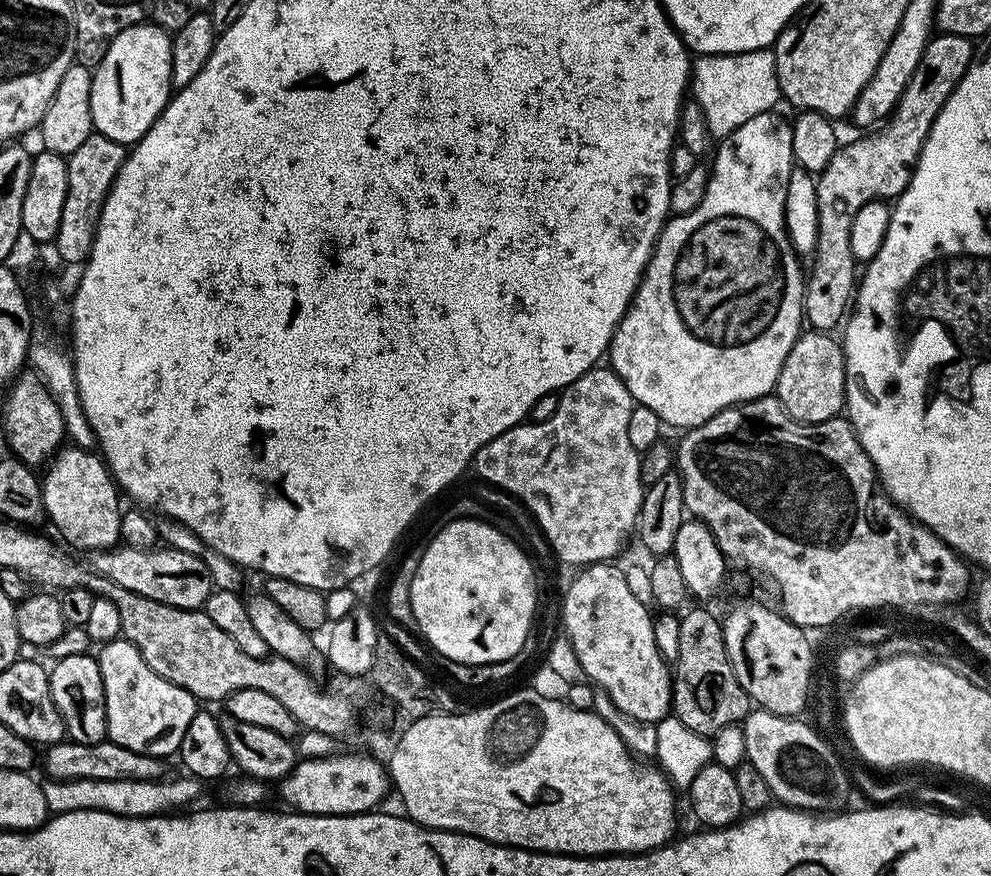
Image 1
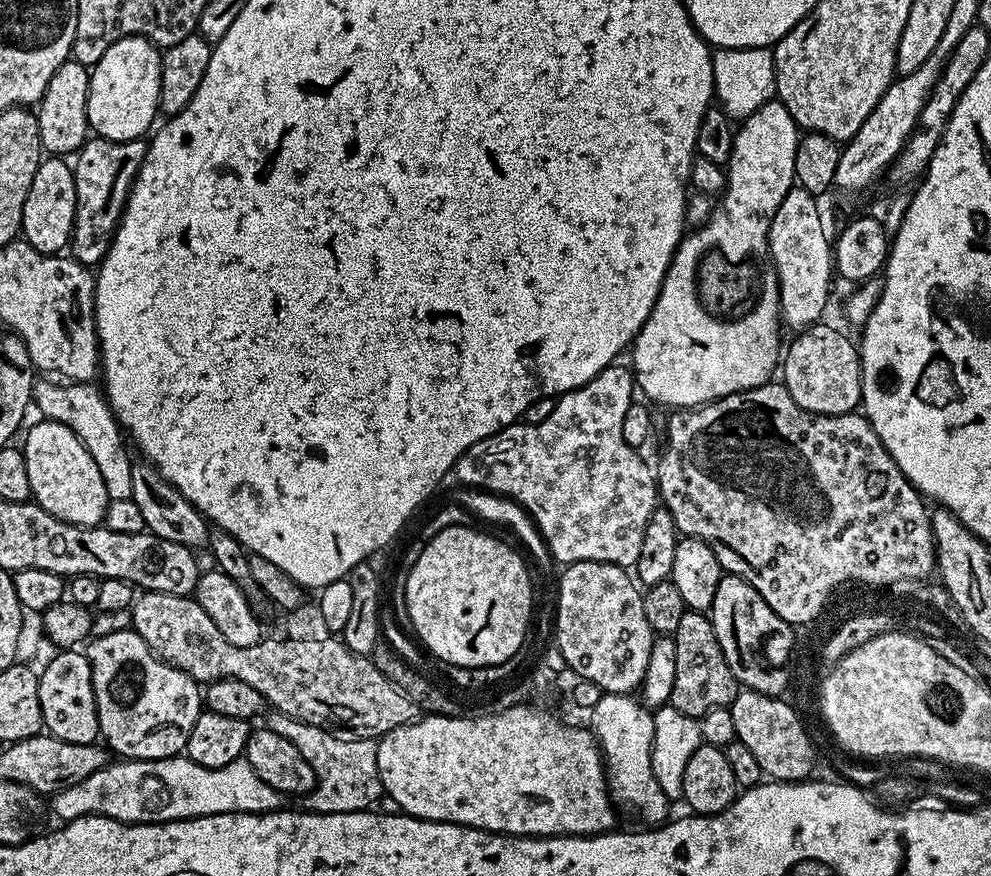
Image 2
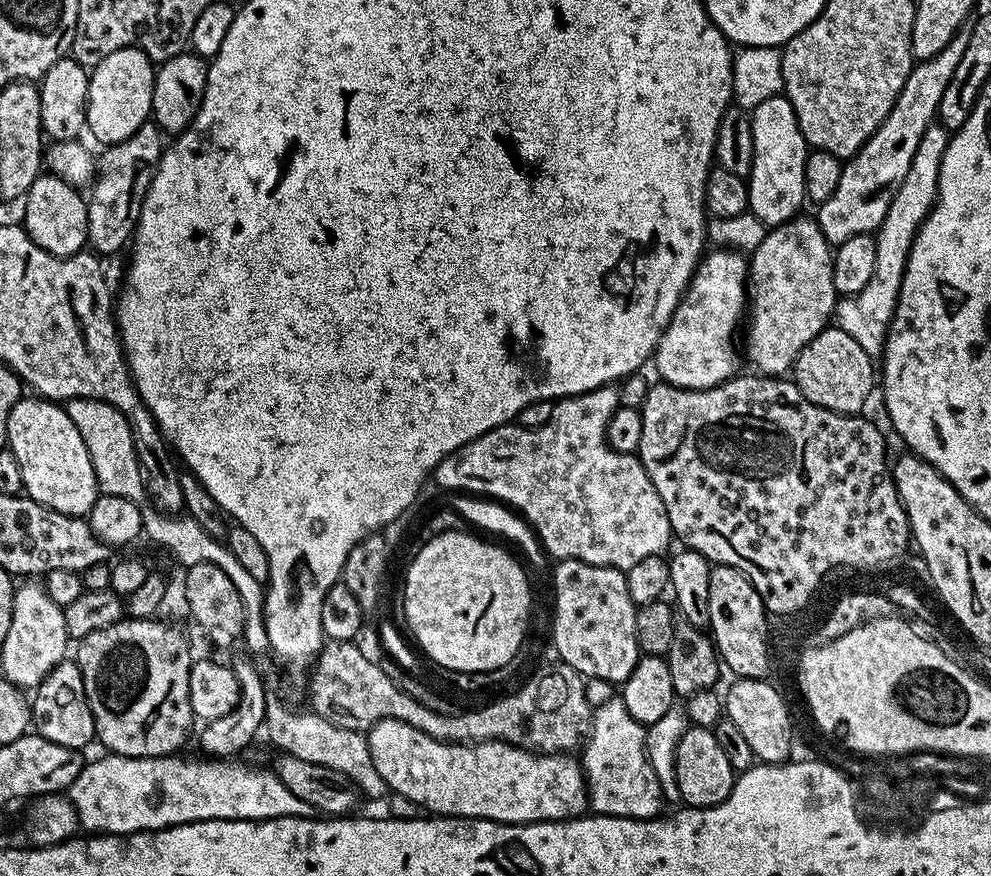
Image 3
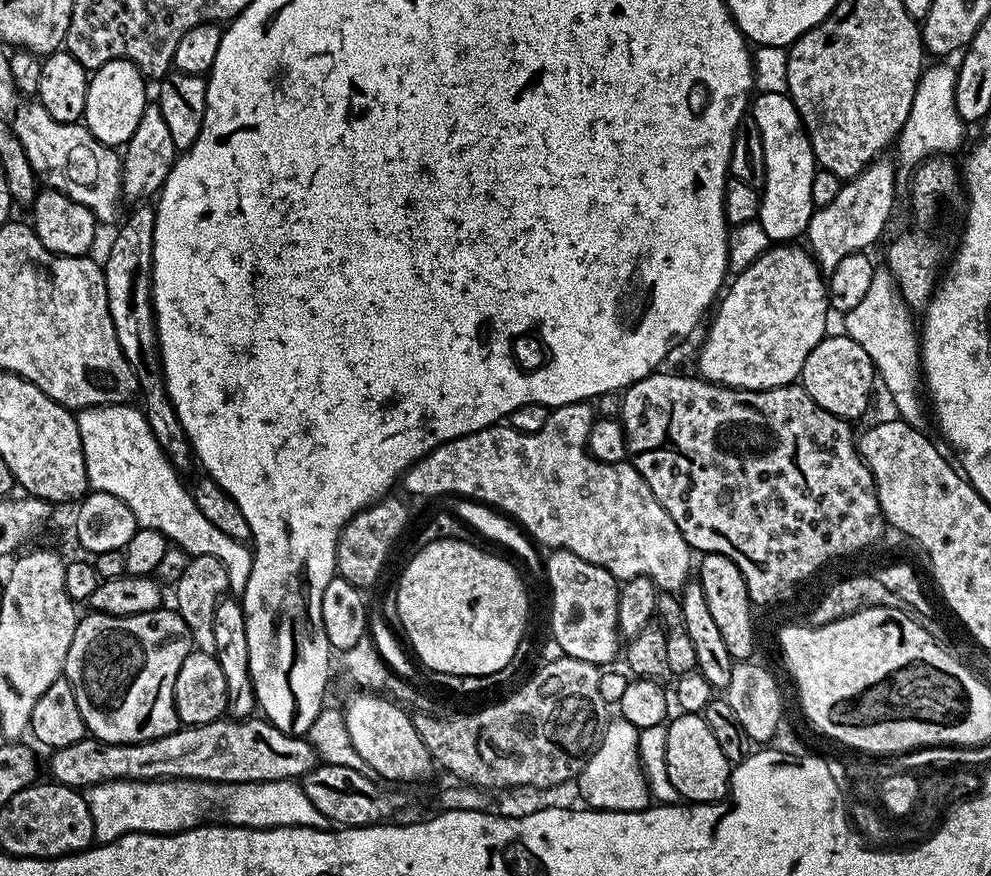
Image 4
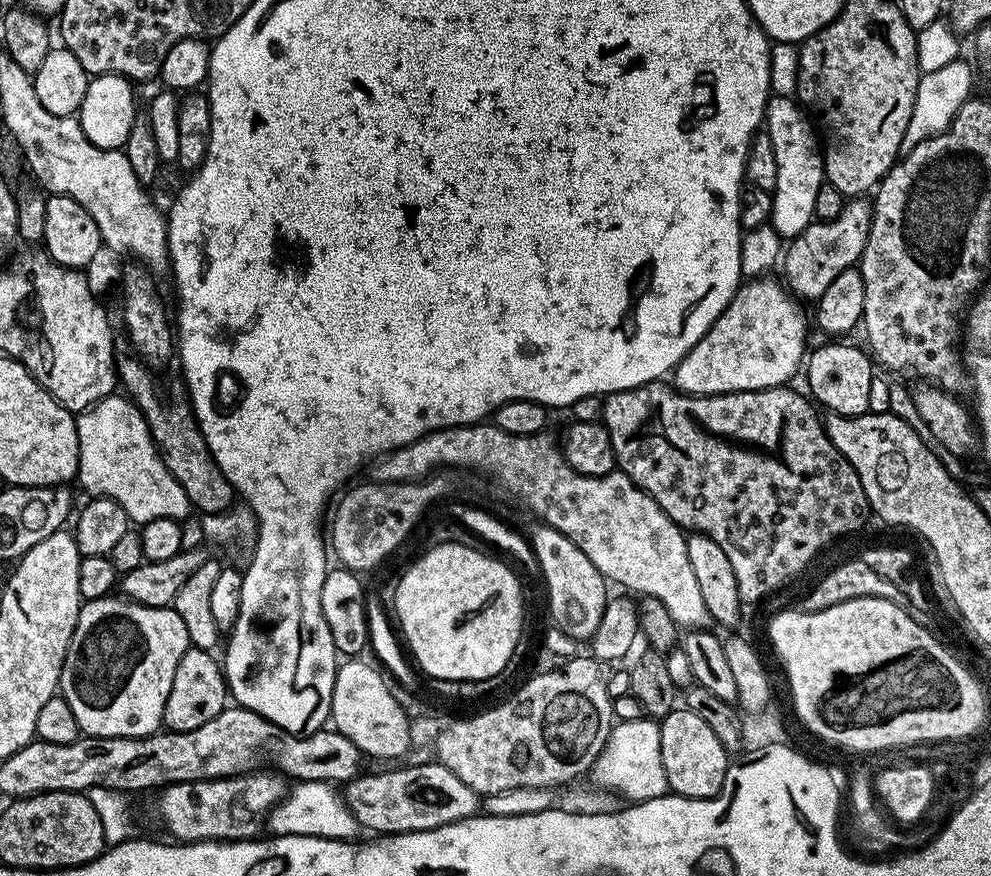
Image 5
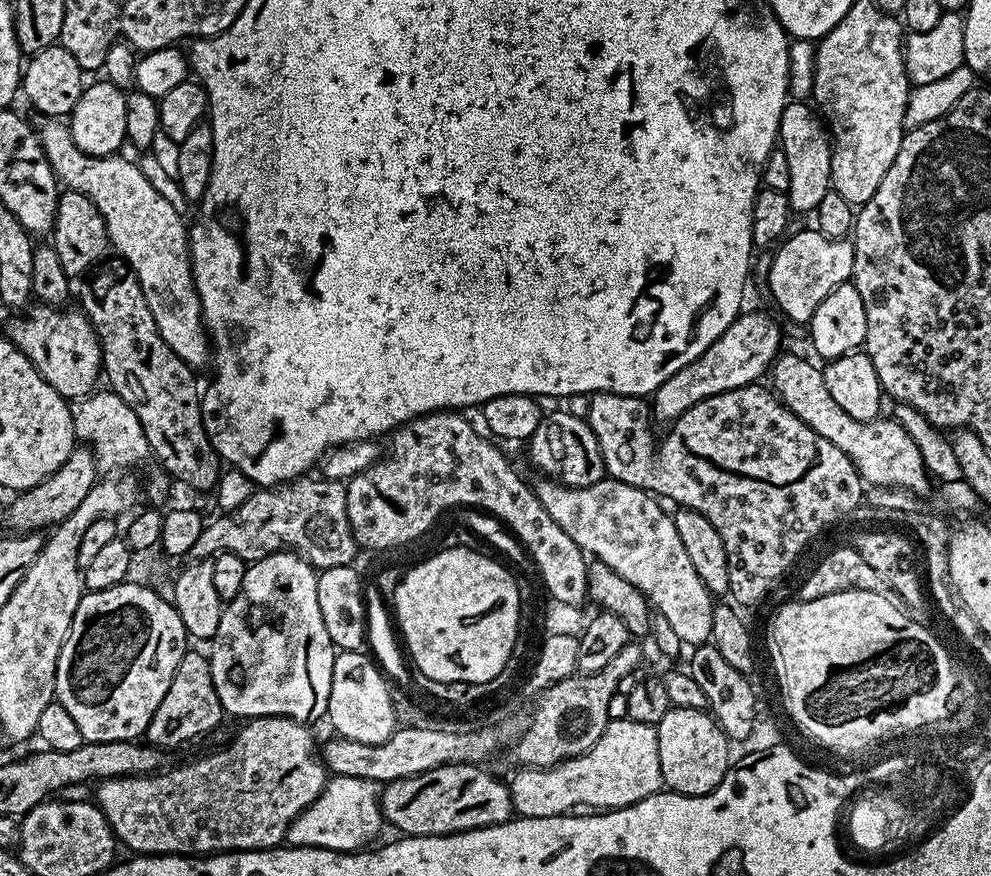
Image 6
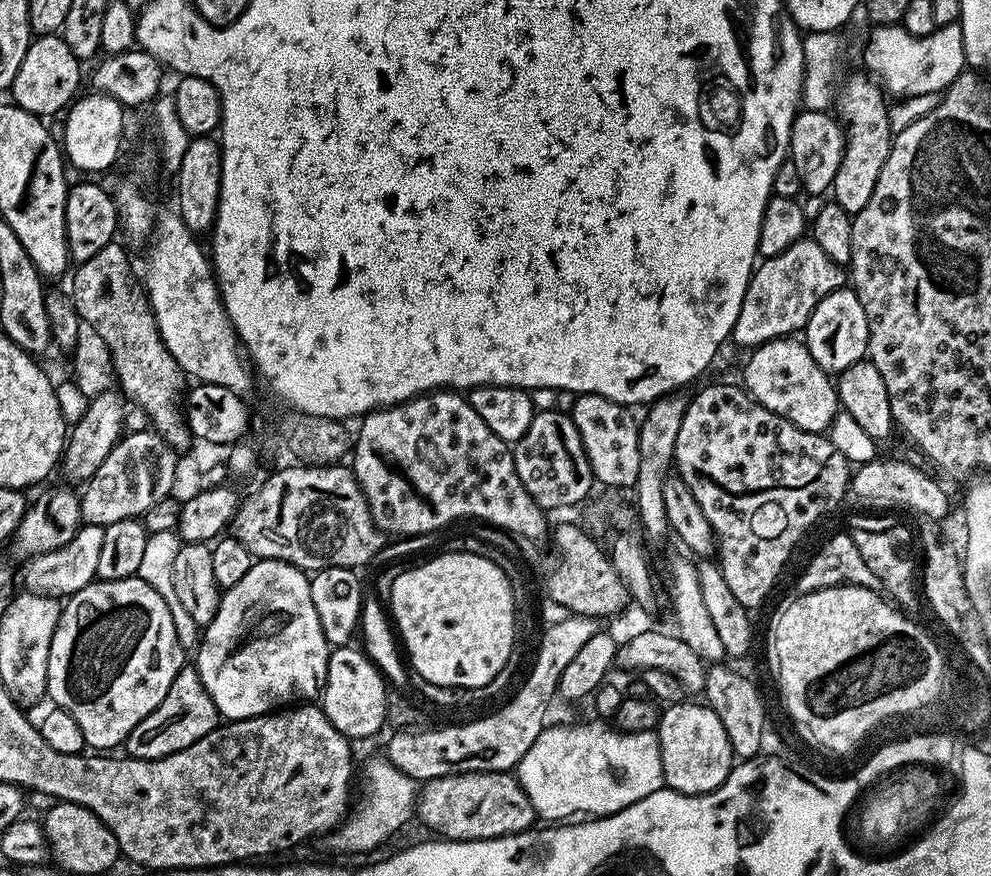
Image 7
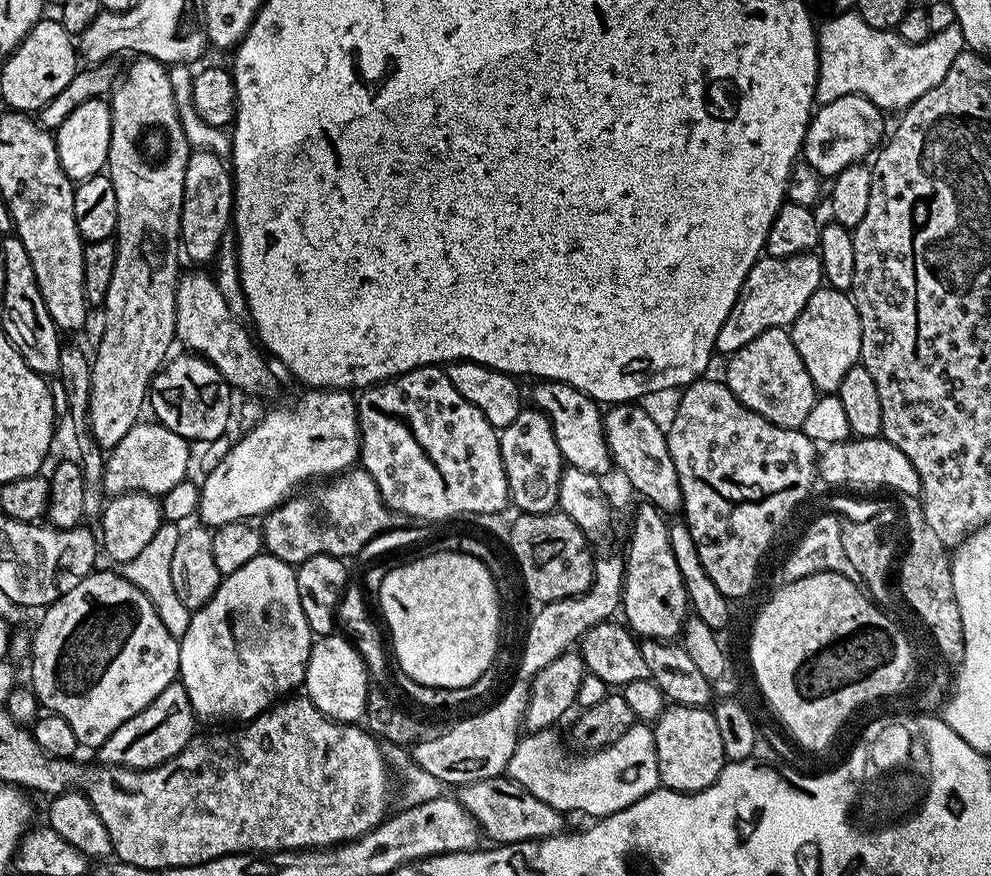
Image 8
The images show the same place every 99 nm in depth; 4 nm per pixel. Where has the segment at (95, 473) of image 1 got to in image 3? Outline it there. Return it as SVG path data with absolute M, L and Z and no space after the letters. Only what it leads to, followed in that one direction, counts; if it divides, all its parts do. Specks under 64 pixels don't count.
M33 396L21 397L7 419L7 447L20 468L28 499L67 516L87 517L98 495L97 475L82 434L70 420L65 407L55 401Z

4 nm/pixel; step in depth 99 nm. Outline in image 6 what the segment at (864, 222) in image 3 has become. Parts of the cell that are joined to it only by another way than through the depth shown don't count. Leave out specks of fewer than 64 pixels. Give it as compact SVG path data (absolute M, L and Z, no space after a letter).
M815 228L791 233L772 256L766 286L779 308L794 322L809 323L818 308L838 286L853 274L854 245L849 239L832 240Z

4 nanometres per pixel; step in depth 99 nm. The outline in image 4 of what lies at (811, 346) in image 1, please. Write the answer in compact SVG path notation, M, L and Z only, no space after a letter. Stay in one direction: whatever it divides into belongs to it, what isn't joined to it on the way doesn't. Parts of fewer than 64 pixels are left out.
M843 334L825 335L823 340L810 350L806 362L800 371L799 383L830 414L840 416L849 422L856 422L856 419L868 408L872 400L872 383L877 383L876 367L870 362L870 354L858 346L849 336Z

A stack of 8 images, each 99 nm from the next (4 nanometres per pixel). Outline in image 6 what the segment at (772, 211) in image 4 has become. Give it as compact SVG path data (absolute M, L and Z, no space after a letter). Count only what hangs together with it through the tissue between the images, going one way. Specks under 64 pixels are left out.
M807 103L785 104L780 119L778 144L783 148L786 163L790 166L790 186L787 193L793 213L815 213L818 202L825 200L832 183L832 146L821 117Z

